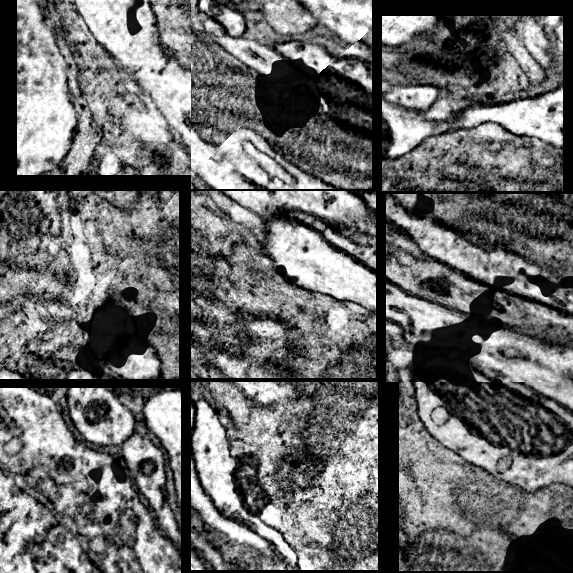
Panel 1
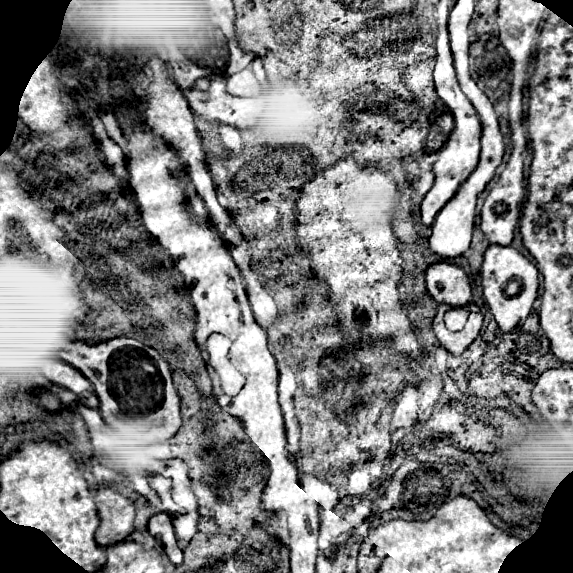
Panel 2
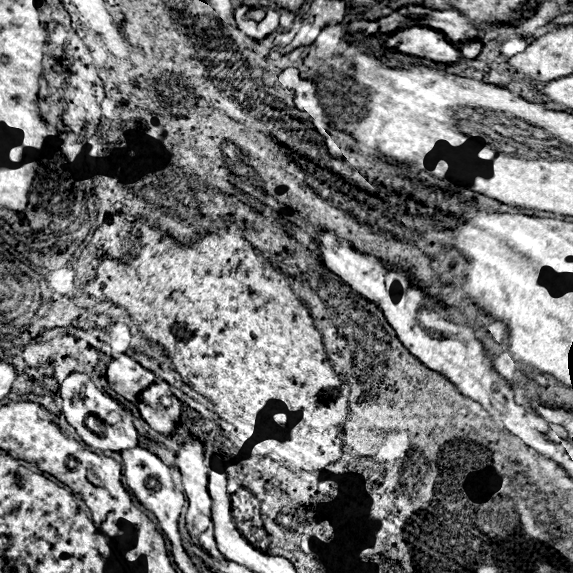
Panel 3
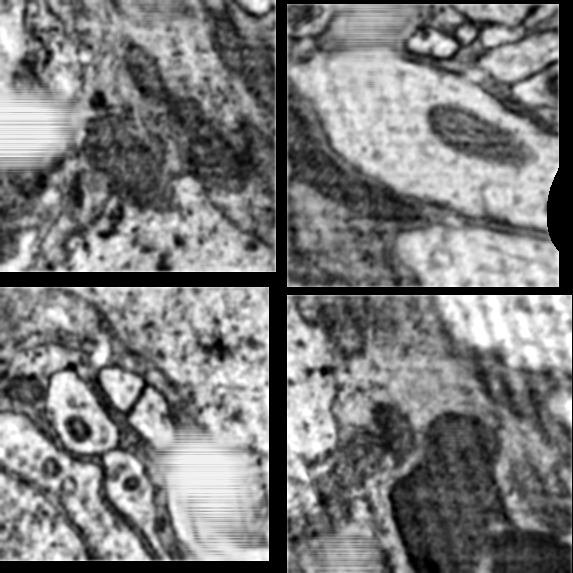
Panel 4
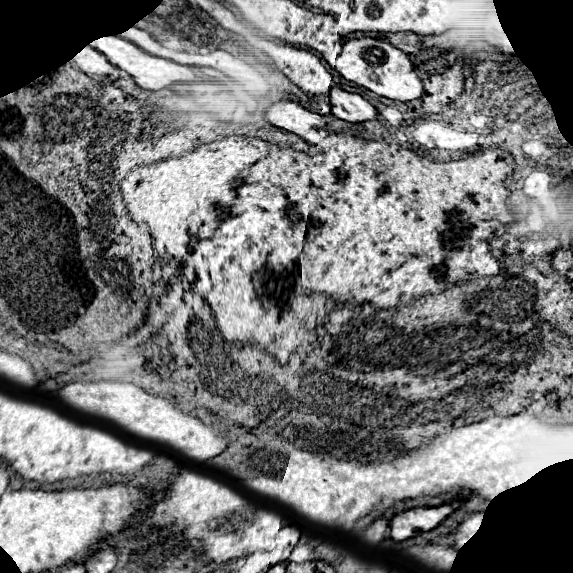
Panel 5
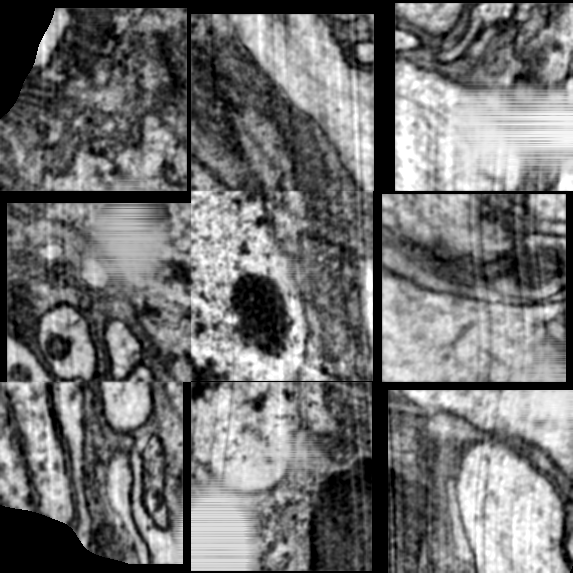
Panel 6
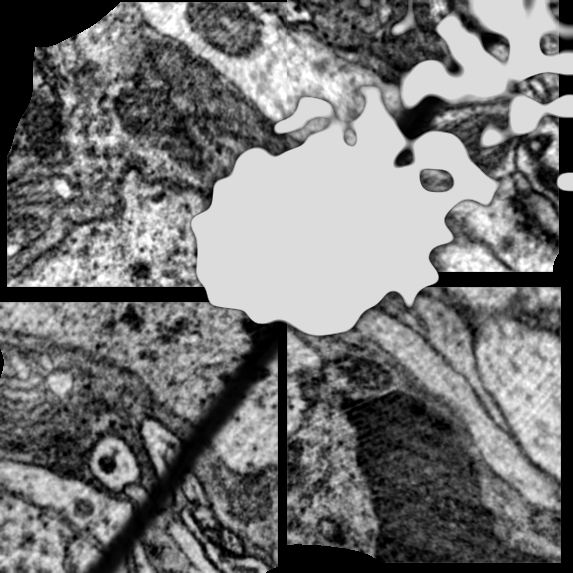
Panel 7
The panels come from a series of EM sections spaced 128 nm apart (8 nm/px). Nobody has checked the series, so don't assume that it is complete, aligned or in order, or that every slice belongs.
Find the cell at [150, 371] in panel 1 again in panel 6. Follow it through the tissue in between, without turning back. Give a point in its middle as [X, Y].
[126, 393]

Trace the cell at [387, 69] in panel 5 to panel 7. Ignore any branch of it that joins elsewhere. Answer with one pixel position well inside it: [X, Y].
[113, 462]

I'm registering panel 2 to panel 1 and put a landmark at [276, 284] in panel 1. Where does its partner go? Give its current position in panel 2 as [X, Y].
[295, 277]

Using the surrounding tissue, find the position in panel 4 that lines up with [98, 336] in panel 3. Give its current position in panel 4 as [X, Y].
[78, 333]

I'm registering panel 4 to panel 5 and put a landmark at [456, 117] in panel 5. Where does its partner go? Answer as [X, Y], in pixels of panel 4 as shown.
[48, 338]

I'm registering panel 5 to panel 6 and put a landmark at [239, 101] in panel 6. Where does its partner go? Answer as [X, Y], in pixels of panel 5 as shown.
[460, 375]

